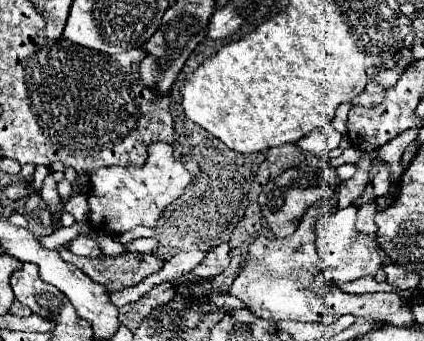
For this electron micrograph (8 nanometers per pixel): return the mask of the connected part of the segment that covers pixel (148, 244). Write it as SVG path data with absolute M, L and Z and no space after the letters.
M152 237L152 239L136 239L132 243L126 245L126 251L140 251L140 253L152 253L156 251L158 247L158 239Z

